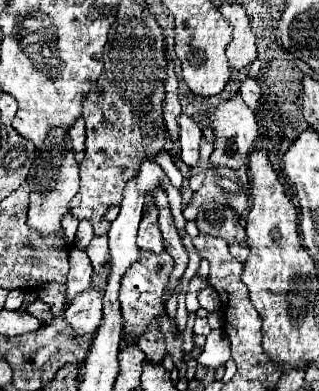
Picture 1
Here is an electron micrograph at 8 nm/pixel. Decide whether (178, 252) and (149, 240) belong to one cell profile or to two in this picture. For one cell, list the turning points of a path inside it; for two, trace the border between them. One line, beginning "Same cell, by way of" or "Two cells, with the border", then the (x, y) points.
Two cells, with the border (152, 204), (156, 206), (158, 211), (158, 226), (164, 243), (164, 250)

